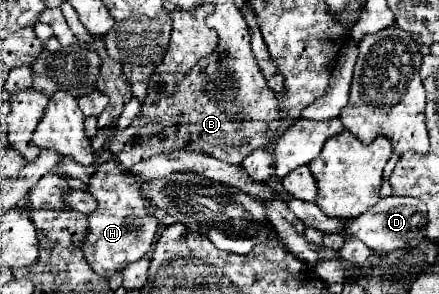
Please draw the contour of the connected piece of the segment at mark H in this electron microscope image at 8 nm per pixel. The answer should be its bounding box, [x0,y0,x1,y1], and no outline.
[82,157,160,277]

